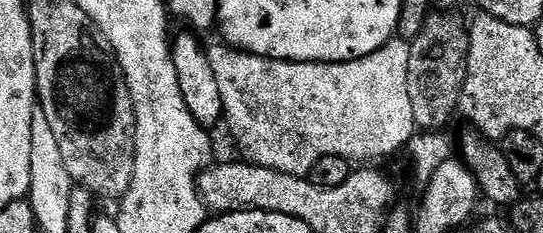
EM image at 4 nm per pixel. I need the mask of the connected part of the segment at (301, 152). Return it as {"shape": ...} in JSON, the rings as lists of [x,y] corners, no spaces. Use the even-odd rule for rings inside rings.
{"shape":[[[392,39],[380,51],[372,51],[372,55],[364,55],[355,61],[273,61],[270,57],[258,57],[255,53],[243,53],[233,45],[217,43],[206,49],[208,63],[212,63],[212,72],[216,74],[216,84],[220,87],[222,100],[222,115],[224,125],[230,128],[234,141],[243,158],[249,164],[268,167],[272,171],[284,171],[293,177],[306,177],[328,155],[344,157],[351,163],[374,163],[377,157],[390,157],[393,153],[400,154],[407,148],[410,140],[416,134],[416,126],[412,115],[412,104],[408,97],[408,61],[410,44],[409,40]]]}

